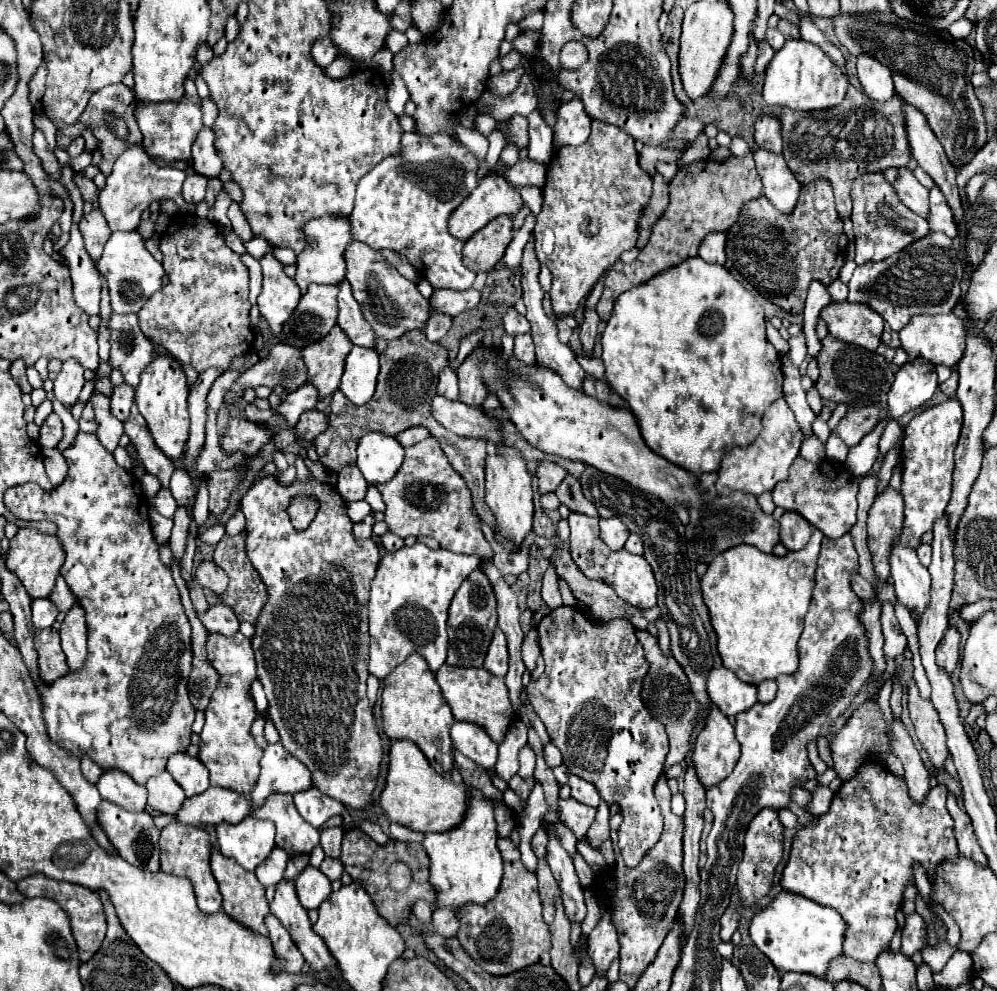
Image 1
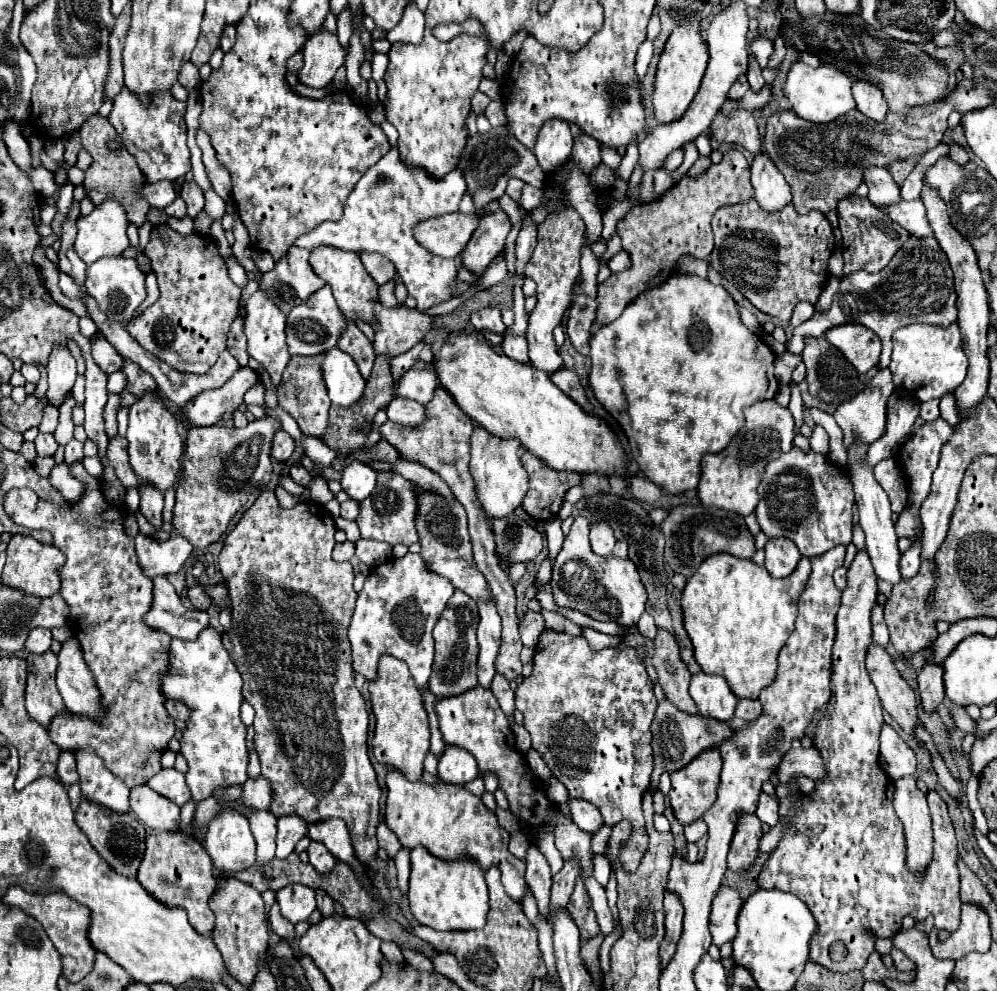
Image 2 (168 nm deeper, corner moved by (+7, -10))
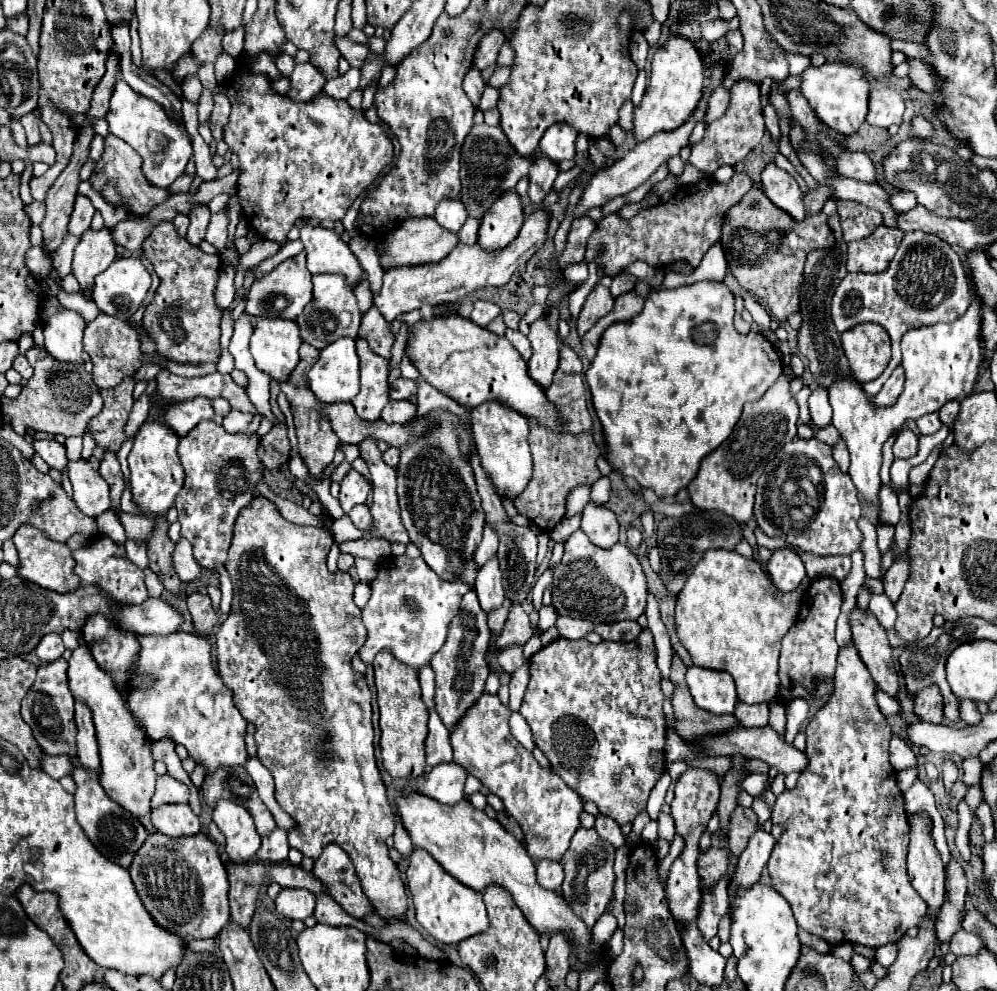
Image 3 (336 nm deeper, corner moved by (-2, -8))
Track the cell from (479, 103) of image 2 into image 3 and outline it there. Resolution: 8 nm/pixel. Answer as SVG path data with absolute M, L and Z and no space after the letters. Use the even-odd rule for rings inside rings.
M473 68L473 72L469 72L465 76L465 92L469 94L469 100L475 106L479 106L479 100L481 100L481 94L483 94L483 86L485 86L485 82L483 82L483 78L479 74L479 68Z

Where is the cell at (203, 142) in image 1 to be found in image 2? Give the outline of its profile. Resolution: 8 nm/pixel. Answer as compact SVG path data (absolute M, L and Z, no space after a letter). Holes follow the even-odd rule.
M184 184L180 190L180 198L186 202L188 208L188 216L194 220L198 216L198 212L204 208L204 196L198 184Z

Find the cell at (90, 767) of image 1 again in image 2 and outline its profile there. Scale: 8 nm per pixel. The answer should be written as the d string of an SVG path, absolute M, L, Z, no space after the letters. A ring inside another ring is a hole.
M62 750L58 756L58 766L56 766L56 774L58 780L68 786L78 782L78 774L76 774L76 762L74 762L74 754L70 750Z

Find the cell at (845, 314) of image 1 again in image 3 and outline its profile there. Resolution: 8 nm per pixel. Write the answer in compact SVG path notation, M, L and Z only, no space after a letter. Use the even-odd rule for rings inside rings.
M859 324L843 332L841 342L857 382L865 384L869 380L875 380L887 368L891 346L885 328L877 324Z

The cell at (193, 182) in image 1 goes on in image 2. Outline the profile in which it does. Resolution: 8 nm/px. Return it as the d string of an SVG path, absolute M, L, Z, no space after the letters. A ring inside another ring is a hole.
M176 198L168 208L164 208L164 214L172 216L172 218L184 218L186 216L186 204L180 198Z

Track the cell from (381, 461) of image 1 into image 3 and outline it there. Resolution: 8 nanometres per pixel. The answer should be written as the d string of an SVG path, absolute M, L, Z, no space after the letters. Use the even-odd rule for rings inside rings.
M351 468L341 482L339 502L341 502L343 510L347 512L349 508L353 508L357 504L365 504L367 496L369 496L369 490L371 490L371 482L365 476L361 476L357 470Z

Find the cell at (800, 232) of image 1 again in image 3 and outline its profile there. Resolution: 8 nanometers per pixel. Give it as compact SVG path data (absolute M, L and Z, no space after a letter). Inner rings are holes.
M755 186L725 214L721 246L729 270L741 288L759 298L759 302L777 320L787 320L791 314L801 310L801 286L805 280L803 266L807 254L817 248L833 248L835 238L823 212L797 222Z

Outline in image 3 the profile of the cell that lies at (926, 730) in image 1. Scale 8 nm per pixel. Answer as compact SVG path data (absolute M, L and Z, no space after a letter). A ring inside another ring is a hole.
M853 610L849 620L853 630L853 642L859 650L861 660L869 668L873 680L877 682L879 690L883 690L891 698L897 698L899 674L895 670L895 662L891 654L893 648L887 640L885 628L877 622L877 618L871 612L863 614L859 610Z

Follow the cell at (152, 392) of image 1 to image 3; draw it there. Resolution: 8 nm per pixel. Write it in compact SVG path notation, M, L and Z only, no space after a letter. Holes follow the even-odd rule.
M163 420L143 422L133 440L133 448L129 452L131 492L133 492L135 502L141 506L141 510L147 516L167 514L167 510L173 506L175 496L179 494L183 486L185 472L177 456L177 444L179 444L177 432L171 430Z

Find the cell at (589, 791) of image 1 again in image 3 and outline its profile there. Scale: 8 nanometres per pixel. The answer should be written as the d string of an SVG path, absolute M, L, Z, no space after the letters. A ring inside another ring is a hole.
M599 814L599 816L595 818L595 830L597 830L597 834L599 834L603 840L607 840L609 844L613 844L615 848L625 844L625 836L619 834L619 824L617 824L613 818L607 818L605 814Z

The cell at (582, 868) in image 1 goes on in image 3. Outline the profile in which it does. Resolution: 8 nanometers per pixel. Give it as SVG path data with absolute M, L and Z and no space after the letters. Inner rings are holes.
M483 694L475 706L471 706L465 716L461 718L461 722L457 722L457 726L453 726L451 730L451 746L453 746L453 754L455 754L455 762L461 762L461 766L465 766L465 770L473 776L477 776L493 794L497 794L503 804L507 814L511 814L523 828L524 843L529 856L533 860L559 860L565 850L569 848L569 842L575 834L575 830L579 828L579 812L583 808L583 800L549 768L541 768L537 764L537 760L533 758L533 754L529 750L525 750L511 734L509 730L509 708L505 708L499 700L497 694Z

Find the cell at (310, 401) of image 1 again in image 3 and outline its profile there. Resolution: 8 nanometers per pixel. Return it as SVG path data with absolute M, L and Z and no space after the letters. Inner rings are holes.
M201 422L201 426L195 426L179 442L179 458L185 468L185 484L175 498L181 536L193 544L193 556L209 570L225 562L235 520L239 512L257 496L255 488L265 476L257 458L259 444L259 434L229 434L215 422Z

